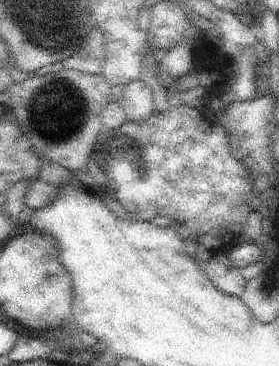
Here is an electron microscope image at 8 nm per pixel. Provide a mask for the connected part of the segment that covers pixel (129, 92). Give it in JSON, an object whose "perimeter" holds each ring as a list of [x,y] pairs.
{"perimeter":[[[141,79],[124,86],[123,94],[117,101],[124,109],[128,121],[140,123],[155,112],[153,94],[152,89]]]}

